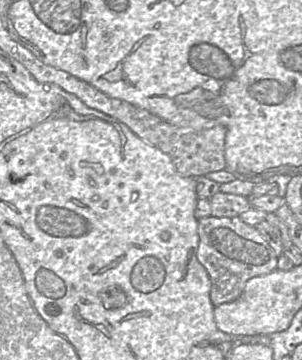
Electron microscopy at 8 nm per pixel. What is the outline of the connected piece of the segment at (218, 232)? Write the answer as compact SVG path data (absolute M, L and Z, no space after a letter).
M208 216L199 219L198 235L197 259L210 277L210 300L215 307L235 301L249 279L277 269L278 257L272 247L254 226L244 223L240 217Z

